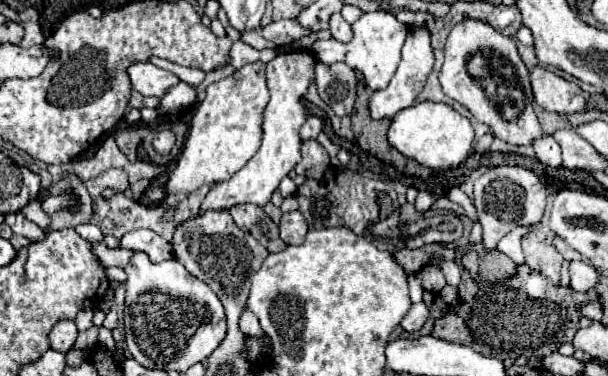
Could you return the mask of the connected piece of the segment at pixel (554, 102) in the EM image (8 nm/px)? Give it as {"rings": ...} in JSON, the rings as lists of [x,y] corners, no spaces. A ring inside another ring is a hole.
{"rings":[[[534,67],[530,71],[530,81],[534,101],[542,109],[556,111],[562,115],[586,111],[588,93],[584,93],[574,81],[566,81],[544,67]]]}

